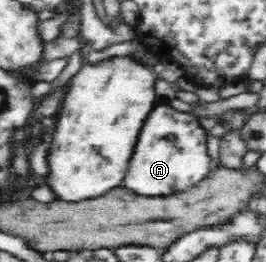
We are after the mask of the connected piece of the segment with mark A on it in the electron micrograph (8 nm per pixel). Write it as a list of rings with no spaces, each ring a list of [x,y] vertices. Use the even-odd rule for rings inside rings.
[[[171,102],[154,103],[140,123],[123,186],[133,193],[161,197],[197,185],[215,168],[207,150],[207,136],[210,136],[209,130],[201,126],[199,116],[186,106]]]

